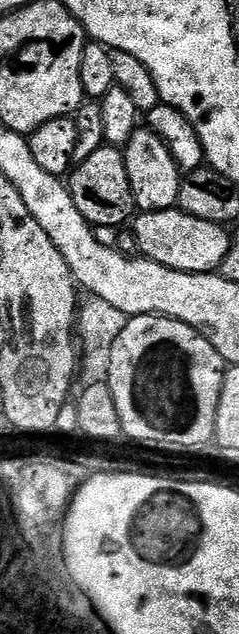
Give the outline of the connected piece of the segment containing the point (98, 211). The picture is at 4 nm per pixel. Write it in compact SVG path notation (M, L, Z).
M104 144L89 156L89 160L78 163L70 171L69 185L73 204L77 204L81 216L85 216L87 223L93 228L101 225L123 228L132 221L137 207L133 200L133 188L129 184L129 172L125 168L123 150L117 146Z

